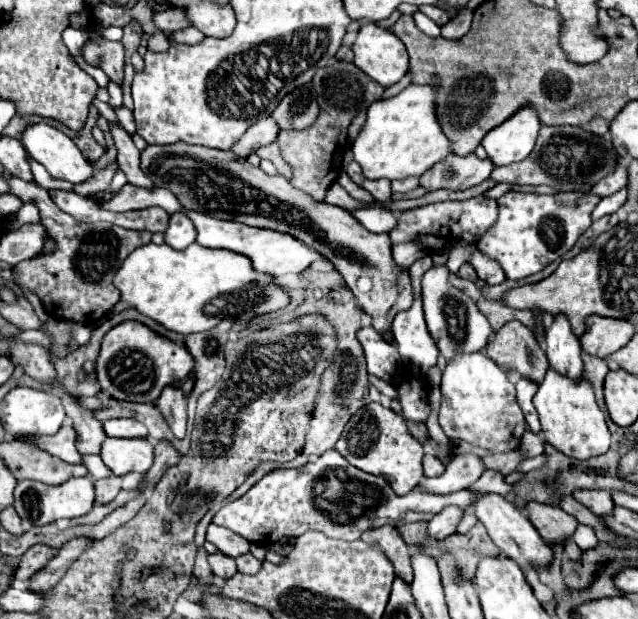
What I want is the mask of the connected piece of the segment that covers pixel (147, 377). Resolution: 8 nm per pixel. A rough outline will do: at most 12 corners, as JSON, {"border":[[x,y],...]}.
{"border":[[140,321],[112,327],[96,377],[120,401],[156,403],[194,359]]}

